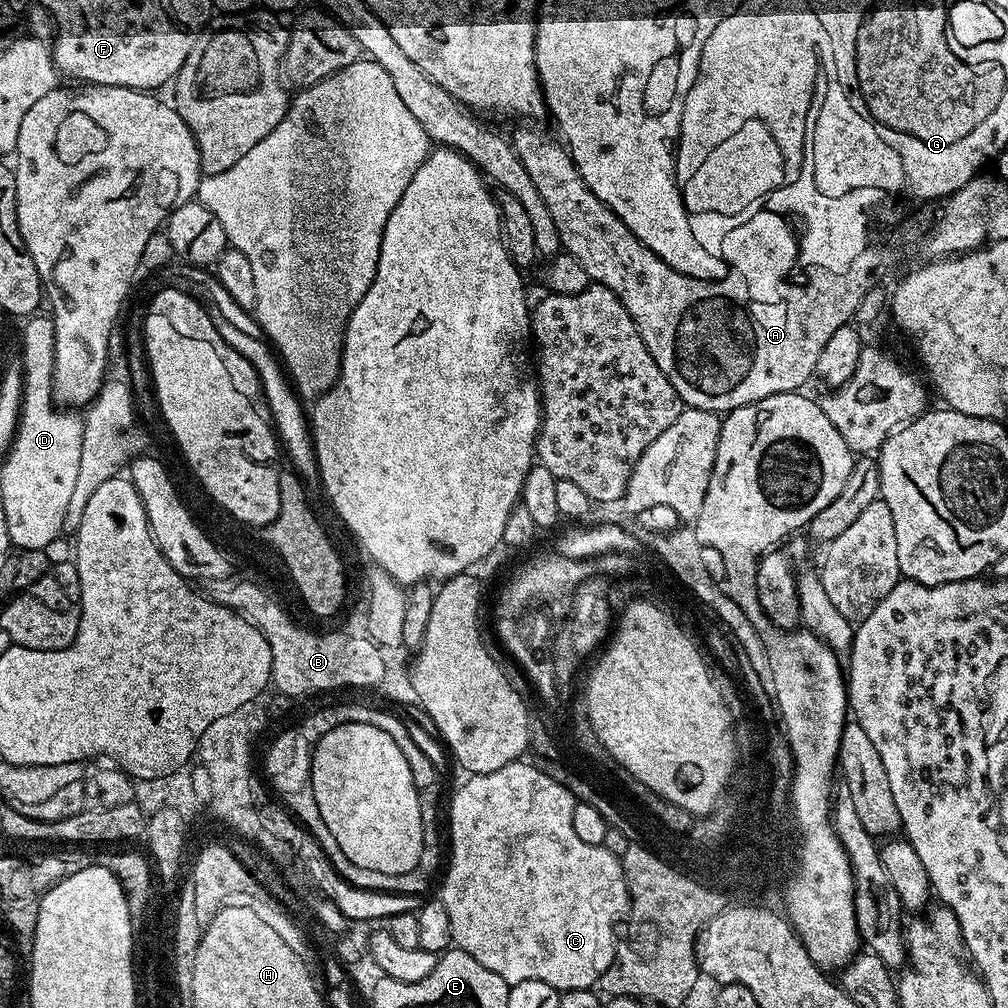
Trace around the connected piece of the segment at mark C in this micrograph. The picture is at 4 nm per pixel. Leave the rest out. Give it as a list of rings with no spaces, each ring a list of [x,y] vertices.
[[[523,759],[515,760],[512,764],[502,766],[493,772],[482,772],[479,774],[472,774],[467,777],[468,781],[457,790],[452,796],[452,809],[448,812],[448,820],[452,823],[452,861],[447,861],[446,871],[443,873],[444,885],[441,886],[438,892],[438,898],[446,906],[446,911],[450,913],[450,930],[452,931],[452,943],[457,948],[461,948],[464,952],[469,952],[478,962],[482,962],[482,966],[486,966],[486,970],[494,970],[494,974],[498,974],[498,978],[502,978],[510,986],[518,982],[546,982],[546,986],[554,986],[559,993],[569,992],[570,990],[582,990],[583,988],[592,988],[599,985],[602,974],[606,974],[606,970],[610,966],[610,962],[616,957],[616,942],[618,939],[618,932],[616,927],[621,927],[622,921],[628,915],[630,901],[628,898],[628,887],[626,886],[626,878],[624,871],[620,865],[620,858],[614,854],[610,854],[610,850],[606,850],[598,844],[587,844],[582,842],[582,838],[578,838],[578,834],[574,831],[574,806],[578,801],[572,796],[571,790],[567,789],[564,785],[559,785],[554,782],[553,778],[544,774],[542,770],[536,768],[535,763],[528,762],[524,764]]]

